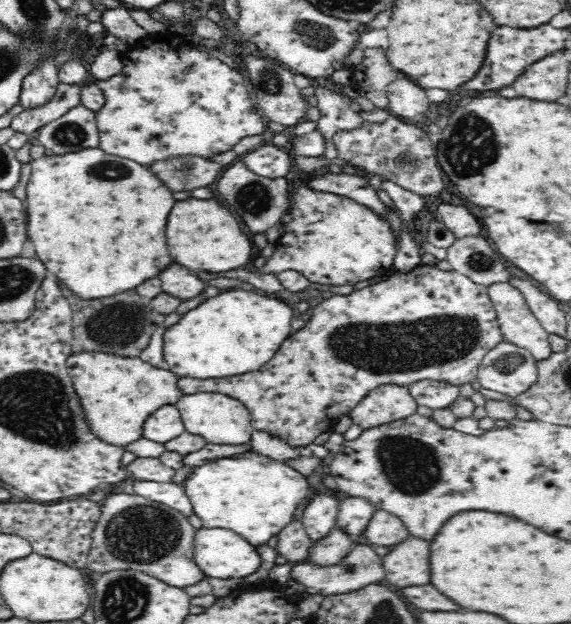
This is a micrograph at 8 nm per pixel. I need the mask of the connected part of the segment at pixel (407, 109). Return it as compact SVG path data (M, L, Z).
M393 81L386 88L386 96L388 99L388 110L392 115L404 121L411 122L415 115L419 113L431 113L427 111L427 99L425 99L425 91L421 91L421 87L413 85L411 81Z

